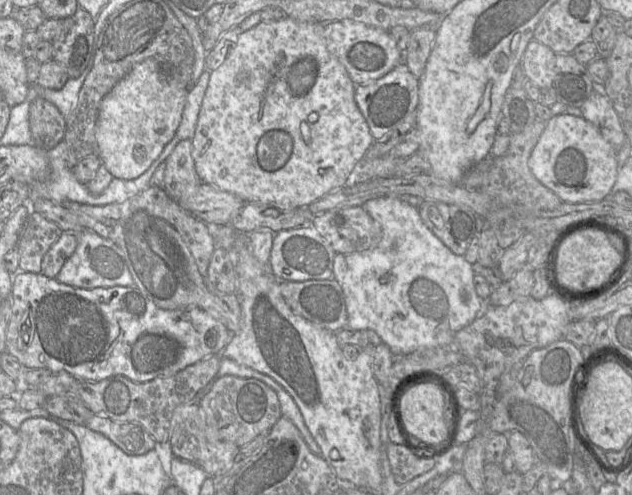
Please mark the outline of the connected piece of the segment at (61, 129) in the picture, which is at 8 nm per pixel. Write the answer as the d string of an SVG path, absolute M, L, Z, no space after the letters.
M43 98L35 99L29 109L33 143L45 150L55 148L65 136L66 120L60 110Z

